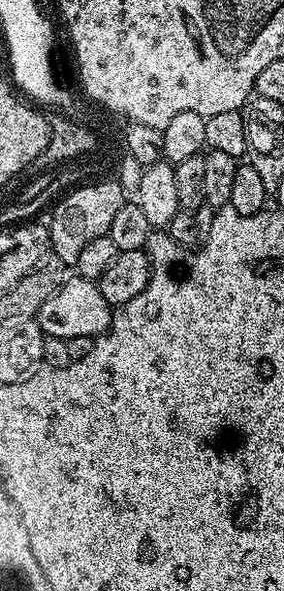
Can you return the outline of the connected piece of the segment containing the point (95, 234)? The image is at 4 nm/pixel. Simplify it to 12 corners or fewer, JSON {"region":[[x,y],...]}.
{"region":[[119,180],[77,184],[50,209],[50,249],[76,266],[126,200]]}

